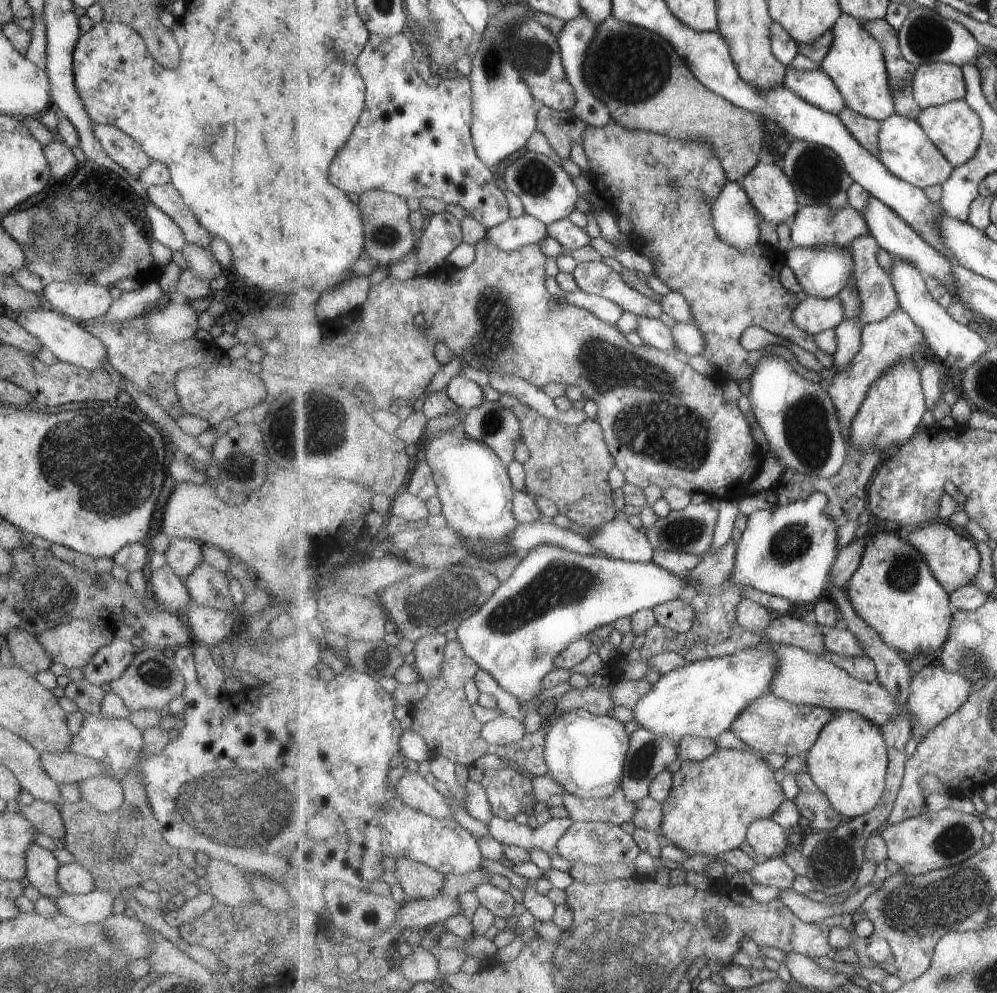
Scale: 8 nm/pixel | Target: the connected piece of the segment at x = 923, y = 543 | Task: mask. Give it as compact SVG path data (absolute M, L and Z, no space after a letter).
M930 522L924 528L915 528L912 533L905 536L906 542L911 542L911 546L919 548L927 562L931 564L931 570L947 593L955 593L955 590L974 582L981 568L981 552L977 550L977 544L971 542L971 538L959 534L945 522Z

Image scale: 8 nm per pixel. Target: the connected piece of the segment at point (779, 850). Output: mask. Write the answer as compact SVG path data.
M772 818L753 822L746 840L756 853L761 853L768 859L782 857L792 847L787 841L785 828Z

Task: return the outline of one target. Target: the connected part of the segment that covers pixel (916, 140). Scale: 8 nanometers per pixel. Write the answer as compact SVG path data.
M893 115L883 121L879 132L879 150L879 160L887 166L891 174L921 189L926 190L927 186L942 186L951 178L951 174L954 174L953 164L931 141L916 119Z

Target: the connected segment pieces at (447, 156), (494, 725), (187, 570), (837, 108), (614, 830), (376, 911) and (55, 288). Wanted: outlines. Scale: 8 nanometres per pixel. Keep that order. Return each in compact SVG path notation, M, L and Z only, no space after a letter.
M402 32L391 38L370 34L363 53L357 58L357 67L366 83L366 110L361 114L349 142L331 164L331 184L339 186L347 195L355 193L361 196L365 192L380 189L404 198L421 200L434 197L449 205L465 208L488 230L493 229L511 217L510 203L506 192L495 184L497 175L483 164L475 150L471 134L474 120L471 80L463 75L447 75L442 76L437 88L431 88L415 70L415 62L413 44Z
M499 713L497 717L483 724L481 736L494 746L507 746L523 739L524 725L514 717Z
M173 538L164 554L166 564L183 581L203 562L201 544L193 540Z
M787 67L785 86L799 94L805 102L832 114L839 115L847 107L846 99L834 80L822 69L809 71Z
M574 822L573 826L563 834L555 853L573 863L586 865L618 864L619 862L635 862L641 854L639 844L631 834L627 834L621 826L611 822Z
M329 882L324 885L324 897L327 898L331 921L334 929L340 930L344 935L351 936L358 941L371 940L377 934L389 930L397 916L399 904L391 896L379 896L373 892L351 888L347 882Z
M51 282L40 294L56 312L80 323L102 316L112 300L108 287L93 283Z

